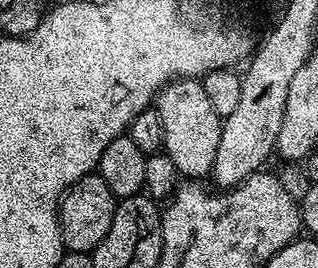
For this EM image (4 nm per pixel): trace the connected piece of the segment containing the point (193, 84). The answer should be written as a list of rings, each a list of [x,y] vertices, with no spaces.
[[[199,79],[173,80],[161,88],[155,101],[156,113],[162,118],[164,131],[163,155],[174,162],[181,177],[205,176],[211,173],[214,158],[218,158],[218,138],[222,138],[222,118],[208,101]]]

